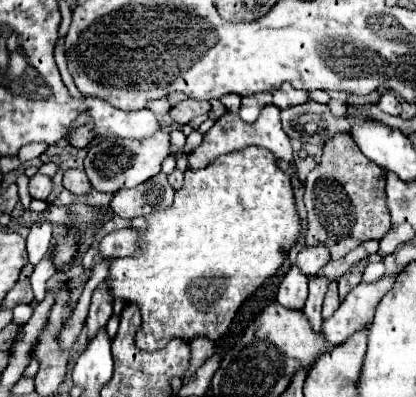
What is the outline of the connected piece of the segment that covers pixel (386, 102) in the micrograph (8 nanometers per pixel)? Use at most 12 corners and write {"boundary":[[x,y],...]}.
{"boundary":[[392,92],[382,94],[378,106],[382,112],[398,116],[400,100]]}

